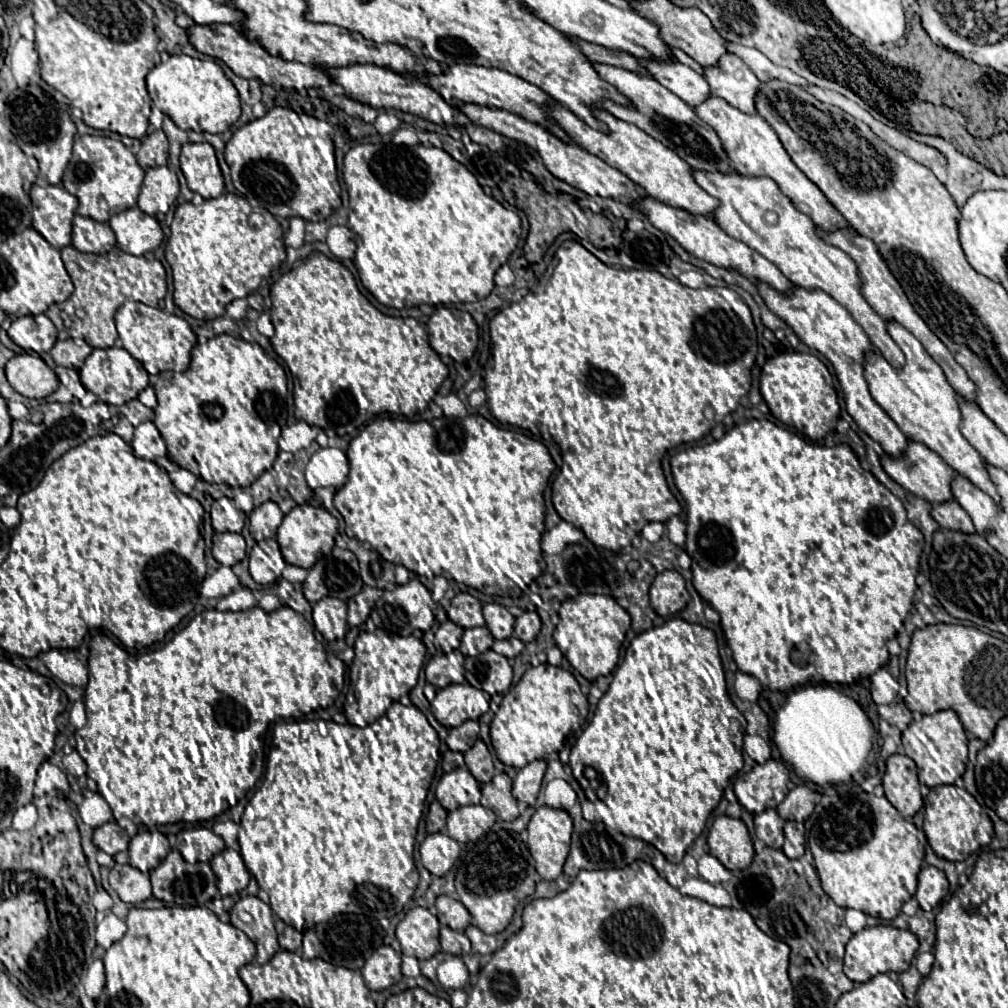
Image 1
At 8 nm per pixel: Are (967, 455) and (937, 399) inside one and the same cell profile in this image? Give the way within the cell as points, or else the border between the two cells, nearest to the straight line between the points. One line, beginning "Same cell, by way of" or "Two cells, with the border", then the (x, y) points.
Same cell, by way of (971, 455), (964, 446)

